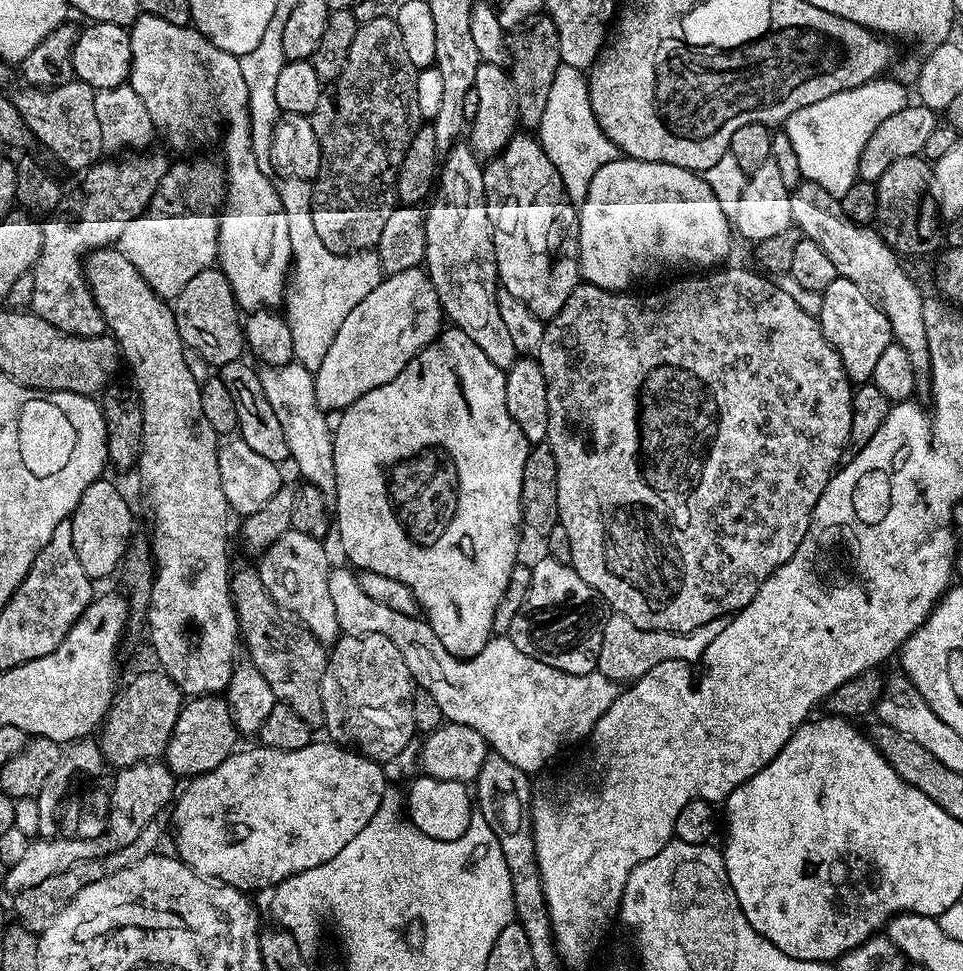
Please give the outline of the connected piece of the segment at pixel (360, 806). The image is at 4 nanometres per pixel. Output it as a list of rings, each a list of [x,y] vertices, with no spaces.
[[[313,742],[302,750],[274,750],[263,746],[255,746],[256,748],[250,749],[249,752],[237,750],[226,757],[213,772],[195,777],[189,783],[192,785],[184,793],[182,793],[183,791],[179,793],[174,804],[177,848],[175,851],[178,853],[179,859],[183,860],[188,867],[193,868],[195,872],[199,872],[201,876],[211,878],[221,884],[230,884],[245,894],[260,892],[263,888],[271,890],[286,878],[290,878],[294,874],[302,874],[302,870],[314,870],[314,866],[322,866],[322,862],[330,862],[330,858],[334,858],[334,854],[338,854],[338,850],[342,850],[342,846],[346,846],[346,842],[350,842],[370,822],[370,818],[374,818],[374,814],[383,800],[386,784],[384,784],[384,772],[380,769],[383,767],[377,761],[335,742],[323,743]]]

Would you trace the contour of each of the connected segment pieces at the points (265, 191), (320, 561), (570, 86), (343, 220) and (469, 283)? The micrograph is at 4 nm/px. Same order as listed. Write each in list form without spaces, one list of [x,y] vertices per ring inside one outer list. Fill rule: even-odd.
[[[142,15],[129,27],[132,66],[128,83],[142,98],[153,125],[168,135],[172,144],[184,144],[195,132],[214,132],[224,128],[220,144],[224,147],[222,167],[226,187],[222,192],[222,207],[218,212],[220,229],[216,258],[220,271],[226,274],[234,290],[236,303],[245,313],[260,308],[279,309],[286,300],[290,283],[292,247],[290,246],[290,222],[286,222],[284,203],[278,194],[272,176],[258,166],[251,142],[248,90],[242,77],[239,57],[229,49],[214,46],[195,27],[166,22],[156,15]]]
[[[289,530],[258,557],[258,571],[262,586],[266,586],[274,602],[278,602],[278,606],[289,616],[305,624],[310,634],[314,634],[321,644],[331,646],[340,639],[342,633],[334,601],[330,598],[330,563],[324,546],[321,541],[310,538],[310,534]]]
[[[561,63],[558,74],[554,74],[550,99],[546,102],[546,110],[542,110],[538,128],[538,139],[544,147],[546,158],[554,162],[554,170],[558,170],[566,194],[578,206],[586,198],[586,190],[590,190],[594,174],[598,174],[606,162],[618,156],[616,144],[606,138],[602,126],[598,126],[598,118],[594,118],[588,93],[588,77],[581,69]]]
[[[386,15],[357,27],[342,74],[338,74],[338,78],[321,91],[318,106],[314,106],[310,117],[320,147],[320,169],[315,180],[311,181],[312,217],[318,238],[322,238],[331,252],[355,254],[375,249],[390,214],[398,207],[398,170],[414,134],[422,126],[418,110],[417,73],[414,62],[410,62],[406,55],[406,46],[402,46],[402,30],[398,30],[391,15]]]
[[[457,142],[448,153],[445,153],[441,161],[436,187],[425,211],[424,229],[426,230],[426,254],[423,265],[428,273],[428,279],[439,296],[445,317],[451,323],[454,322],[453,327],[457,331],[469,335],[470,340],[482,350],[494,366],[498,366],[503,372],[507,371],[513,366],[519,353],[503,323],[496,300],[500,289],[499,276],[492,227],[489,215],[486,213],[483,165],[466,142]]]

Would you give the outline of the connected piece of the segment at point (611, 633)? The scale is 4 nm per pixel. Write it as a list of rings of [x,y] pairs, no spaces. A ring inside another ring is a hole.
[[[609,615],[604,621],[602,630],[602,650],[598,654],[596,663],[598,671],[606,674],[611,680],[617,682],[631,682],[644,676],[654,666],[662,662],[674,662],[675,660],[699,661],[700,655],[726,630],[728,620],[721,618],[714,622],[706,622],[706,626],[698,626],[692,632],[663,632],[662,630],[646,630],[634,626],[630,618]]]

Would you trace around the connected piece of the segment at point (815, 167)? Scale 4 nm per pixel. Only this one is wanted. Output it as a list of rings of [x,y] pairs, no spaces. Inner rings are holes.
[[[873,82],[851,88],[838,94],[830,94],[830,98],[822,98],[822,102],[814,102],[814,106],[802,106],[802,110],[794,110],[786,121],[788,137],[794,142],[794,155],[800,163],[800,175],[807,183],[822,186],[830,193],[844,192],[858,178],[859,160],[862,158],[864,143],[870,142],[870,134],[890,118],[890,114],[898,114],[898,110],[908,107],[910,97],[900,84],[884,84]]]

